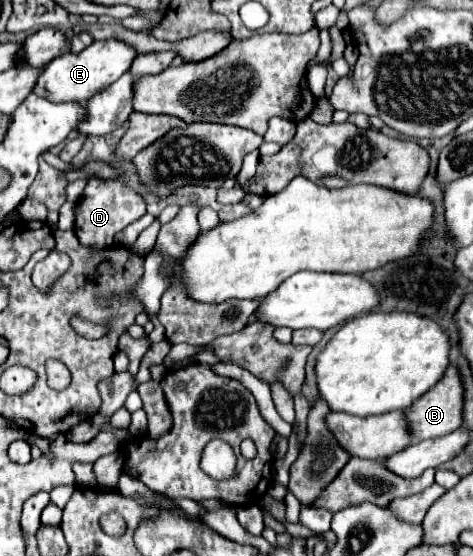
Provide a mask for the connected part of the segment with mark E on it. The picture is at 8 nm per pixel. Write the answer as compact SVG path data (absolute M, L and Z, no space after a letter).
M96 40L80 54L64 54L44 68L40 84L36 84L38 96L50 96L50 100L80 100L86 104L94 94L102 92L106 86L116 82L124 72L130 70L132 60L136 58L136 48L122 40Z

